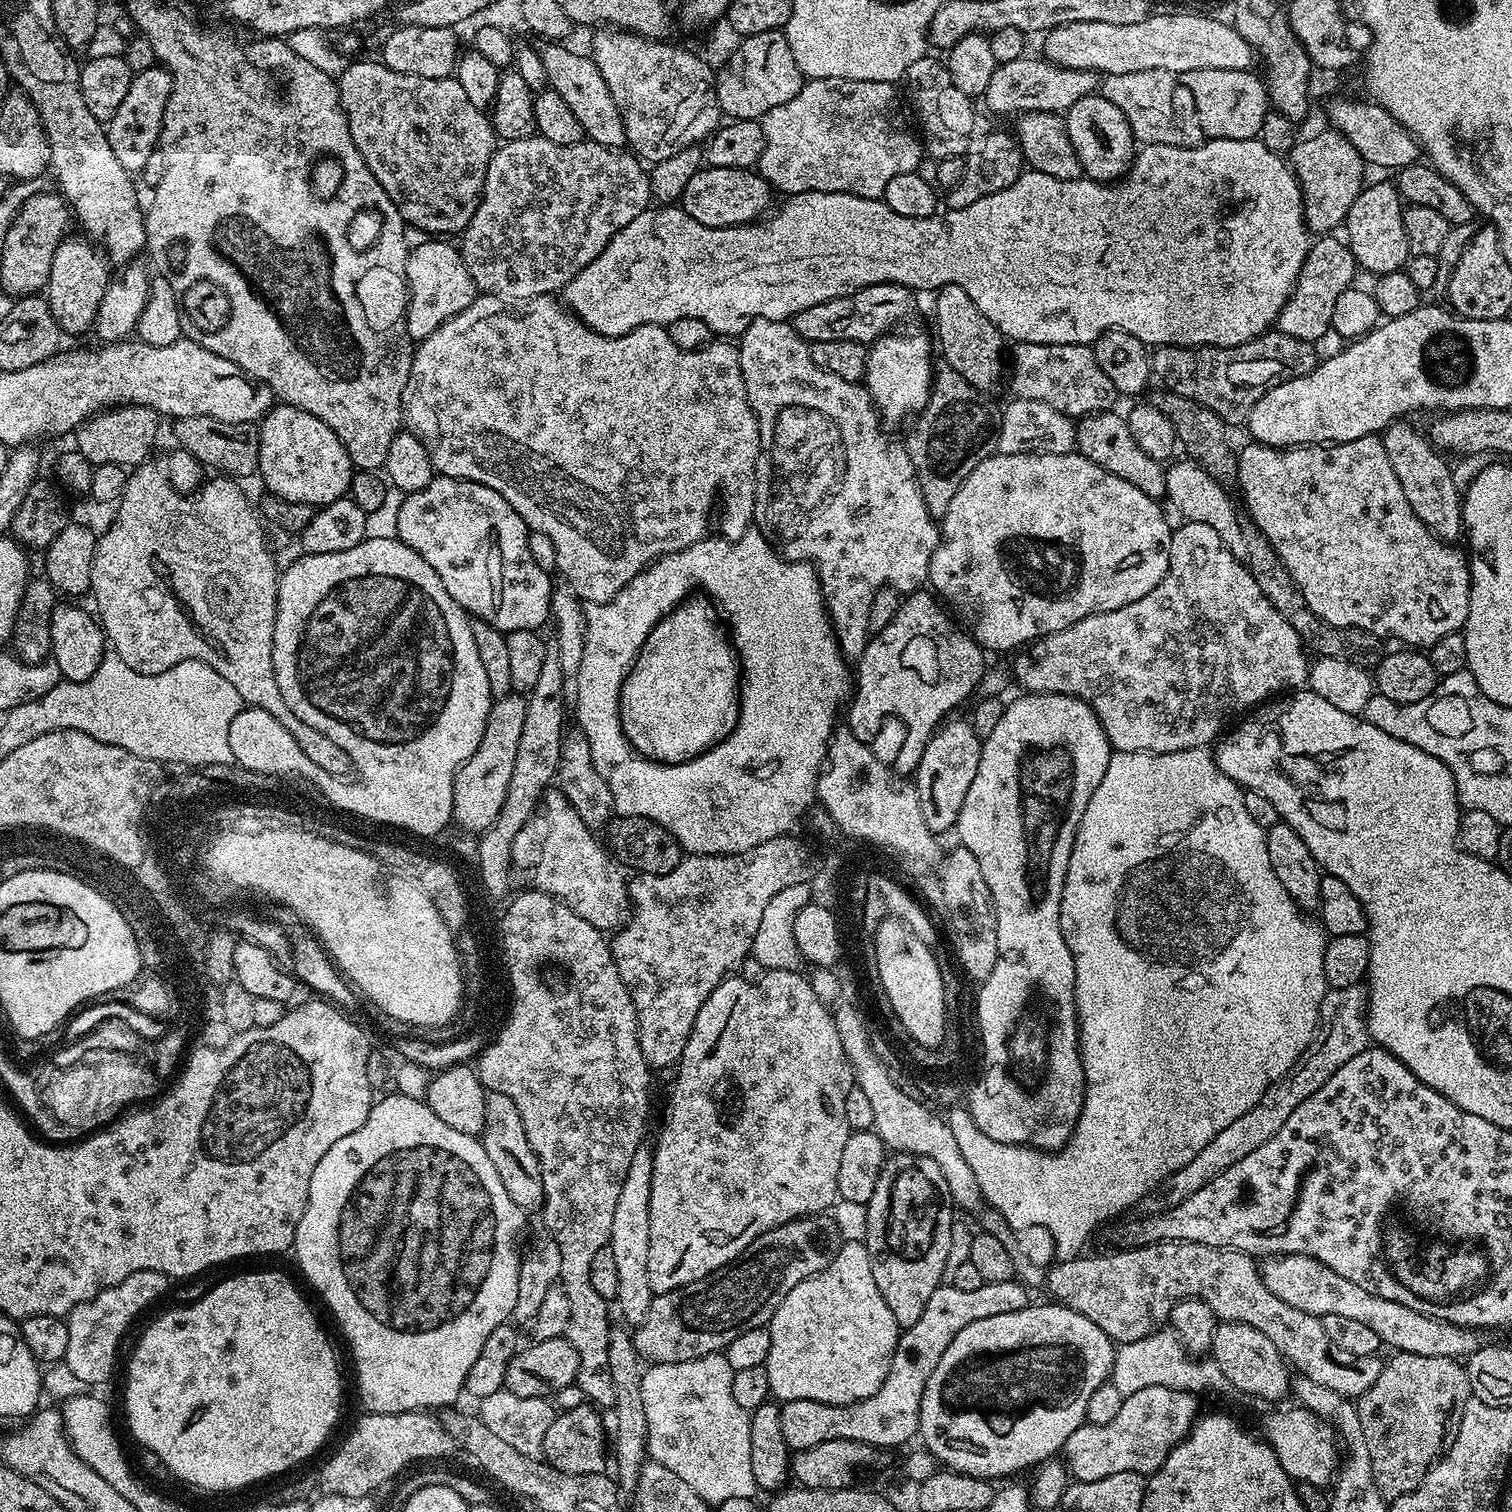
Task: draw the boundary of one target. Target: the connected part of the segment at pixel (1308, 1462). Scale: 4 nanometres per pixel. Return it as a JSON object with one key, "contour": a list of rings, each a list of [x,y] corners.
{"contour":[[[1303,1406],[1272,1412],[1264,1420],[1262,1435],[1282,1462],[1282,1470],[1293,1482],[1310,1482],[1327,1489],[1335,1481],[1342,1463],[1342,1448],[1336,1429]]]}

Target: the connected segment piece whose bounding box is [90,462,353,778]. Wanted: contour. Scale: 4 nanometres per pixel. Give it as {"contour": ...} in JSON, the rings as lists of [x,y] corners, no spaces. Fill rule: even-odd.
{"contour":[[[152,462],[139,465],[129,475],[128,485],[124,488],[124,492],[114,508],[116,517],[113,518],[112,525],[104,533],[102,531],[99,533],[96,541],[90,596],[96,599],[97,609],[95,608],[95,611],[98,613],[98,623],[104,630],[111,651],[120,656],[122,662],[126,662],[126,666],[130,666],[147,676],[156,676],[159,672],[165,672],[174,666],[178,666],[178,662],[186,662],[187,660],[203,660],[211,664],[214,670],[218,670],[218,674],[222,674],[222,678],[226,678],[226,682],[242,686],[242,700],[245,705],[261,708],[270,714],[274,714],[274,718],[278,718],[278,722],[282,722],[282,726],[286,726],[286,730],[290,730],[290,734],[294,734],[294,742],[298,742],[298,746],[302,746],[306,758],[311,758],[320,769],[327,770],[329,774],[344,778],[347,772],[353,771],[352,759],[346,754],[346,750],[342,750],[342,746],[330,742],[330,738],[326,738],[326,734],[314,730],[314,726],[302,722],[302,718],[298,718],[298,714],[294,714],[294,710],[290,710],[290,706],[286,706],[286,698],[282,698],[282,690],[278,690],[278,678],[274,678],[272,635],[276,621],[278,567],[276,568],[276,560],[272,557],[271,550],[268,549],[268,540],[264,537],[265,525],[262,523],[261,514],[254,507],[254,504],[252,506],[251,502],[248,501],[247,494],[236,485],[239,483],[235,479],[221,475],[212,479],[216,480],[210,482],[208,480],[202,483],[191,495],[184,495],[172,488],[165,473],[159,467],[156,469]]]}

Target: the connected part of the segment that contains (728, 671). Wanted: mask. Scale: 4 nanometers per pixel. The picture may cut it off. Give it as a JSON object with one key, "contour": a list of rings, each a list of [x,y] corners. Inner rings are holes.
{"contour":[[[685,599],[673,610],[672,616],[664,616],[656,623],[640,647],[620,691],[620,729],[632,744],[633,752],[658,764],[685,764],[707,752],[731,734],[740,716],[738,689],[742,673],[738,657],[725,629],[716,625],[717,609],[704,608],[707,599],[692,599]]]}

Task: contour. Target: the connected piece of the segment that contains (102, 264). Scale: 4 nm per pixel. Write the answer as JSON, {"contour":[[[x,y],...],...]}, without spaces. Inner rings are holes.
{"contour":[[[65,238],[56,251],[48,275],[46,299],[48,309],[54,314],[61,333],[68,335],[69,332],[72,336],[80,336],[87,328],[89,331],[95,325],[96,315],[102,306],[103,294],[110,283],[110,264],[95,243],[84,238],[72,239]]]}

